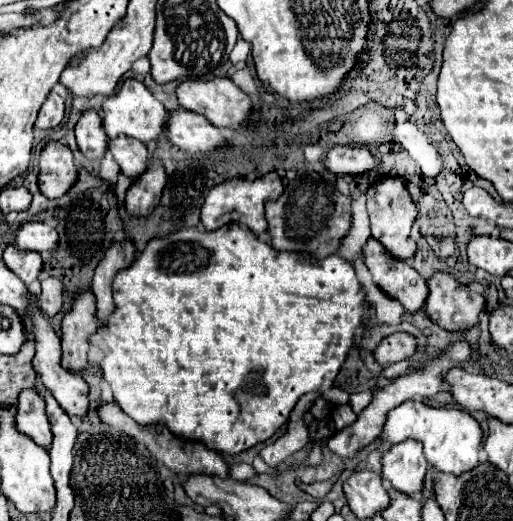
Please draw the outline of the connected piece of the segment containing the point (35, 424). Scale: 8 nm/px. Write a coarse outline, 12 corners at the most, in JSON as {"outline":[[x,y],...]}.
{"outline":[[36,388],[18,396],[16,428],[42,446],[52,432]]}

